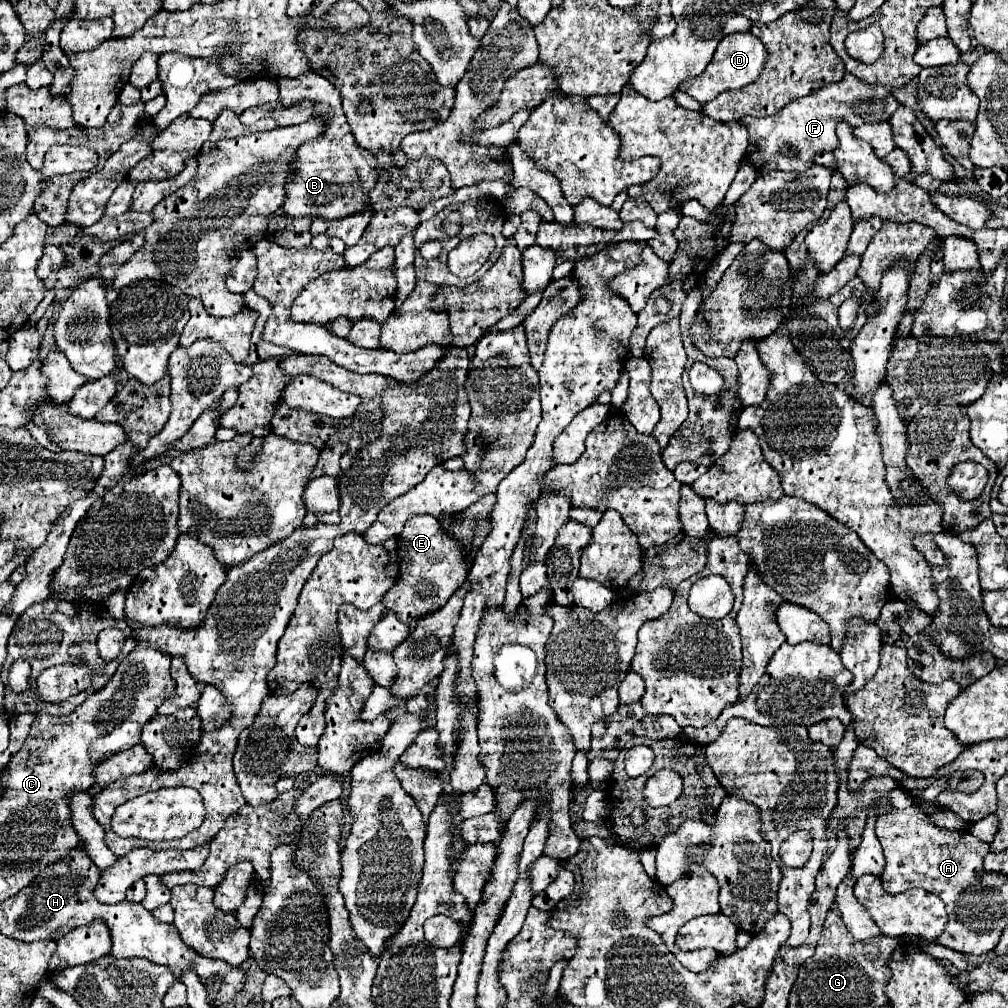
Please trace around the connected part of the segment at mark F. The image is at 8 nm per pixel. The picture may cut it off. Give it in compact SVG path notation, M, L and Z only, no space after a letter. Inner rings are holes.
M847 73L839 83L831 83L807 97L795 99L785 105L783 111L767 117L741 119L749 129L747 159L759 173L765 171L805 171L813 165L813 155L821 151L833 151L839 141L835 127L839 121L847 121L851 127L861 123L887 121L899 107L899 101L885 85L867 85L853 73ZM783 149L795 149L795 155L783 153Z

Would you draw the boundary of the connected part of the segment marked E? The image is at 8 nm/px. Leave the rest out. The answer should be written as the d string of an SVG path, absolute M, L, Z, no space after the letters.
M419 515L405 523L401 535L397 537L397 551L401 555L401 573L395 585L385 593L383 605L395 611L405 625L415 627L417 619L441 609L465 583L469 563L463 555L461 543L453 535L445 533L439 519L431 515Z

